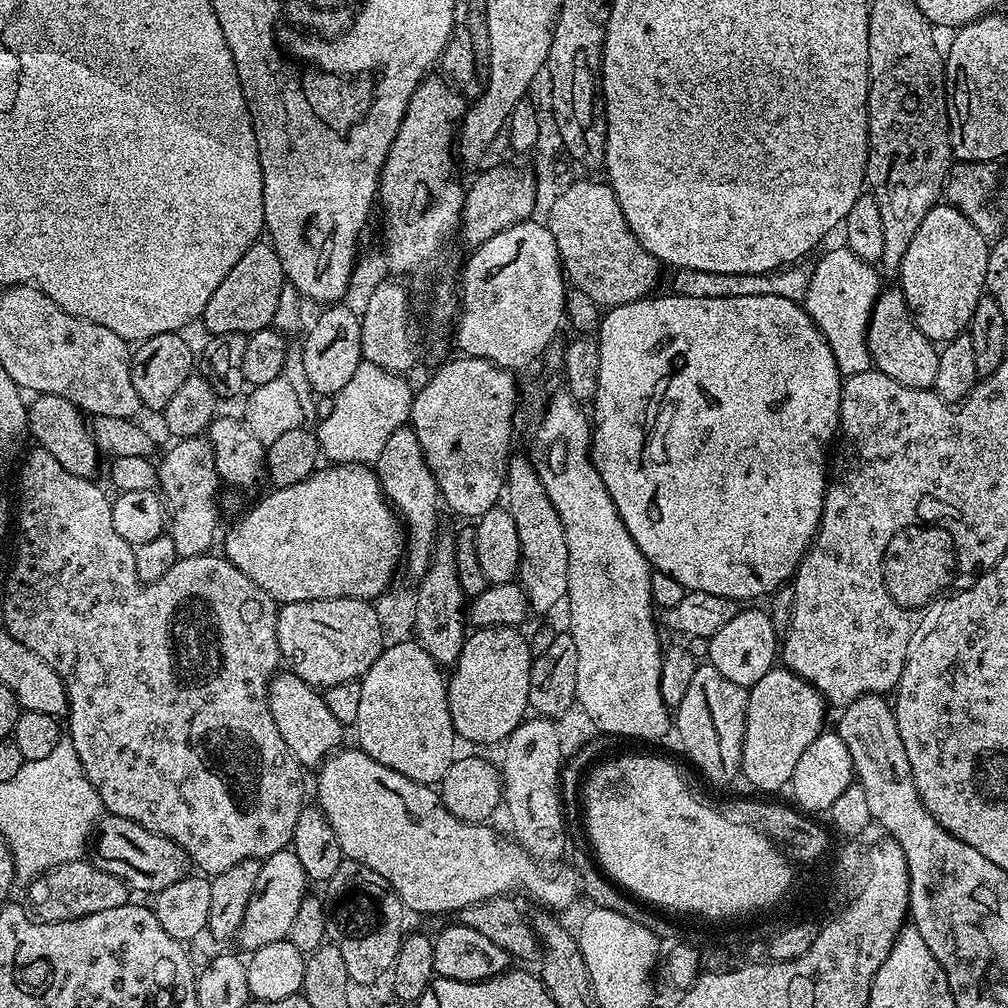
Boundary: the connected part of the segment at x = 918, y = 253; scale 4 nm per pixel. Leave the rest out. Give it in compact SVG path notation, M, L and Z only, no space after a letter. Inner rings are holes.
M937 202L922 218L918 230L914 230L914 238L906 249L900 263L898 286L904 295L906 306L910 310L912 320L933 342L947 342L961 335L967 329L970 318L974 314L974 306L978 306L980 297L985 295L984 275L986 274L986 258L990 247L989 237L982 235L970 222L947 202Z

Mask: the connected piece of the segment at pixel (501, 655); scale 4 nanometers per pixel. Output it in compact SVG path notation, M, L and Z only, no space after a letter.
M476 628L473 633L465 639L462 654L458 654L447 677L450 718L461 741L499 745L507 740L529 711L530 672L534 657L520 628Z

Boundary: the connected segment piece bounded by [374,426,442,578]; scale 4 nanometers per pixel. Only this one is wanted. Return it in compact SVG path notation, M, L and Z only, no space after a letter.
M405 426L394 430L394 434L390 434L390 439L386 442L382 454L376 460L374 471L380 480L384 496L392 505L396 515L399 516L404 530L406 543L403 567L405 569L408 567L408 572L413 578L422 577L430 566L432 548L438 539L436 522L442 497L430 466L426 466L426 458L422 454L418 434L414 434L412 427Z

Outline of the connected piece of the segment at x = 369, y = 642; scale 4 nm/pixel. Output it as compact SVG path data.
M347 596L333 600L290 602L279 605L276 617L276 637L283 663L295 676L317 690L338 686L338 682L360 680L386 647L375 606L366 600Z

